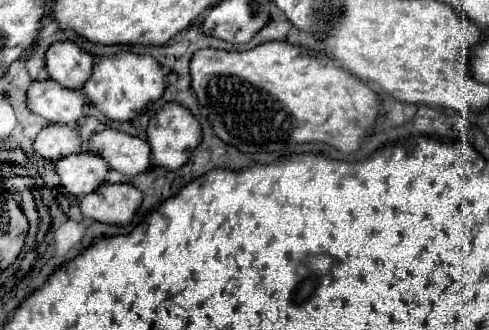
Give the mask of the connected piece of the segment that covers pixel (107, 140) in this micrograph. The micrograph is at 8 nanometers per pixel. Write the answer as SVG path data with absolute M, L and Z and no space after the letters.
M104 129L92 135L90 149L104 157L114 171L124 175L140 175L152 167L148 143L116 129Z

